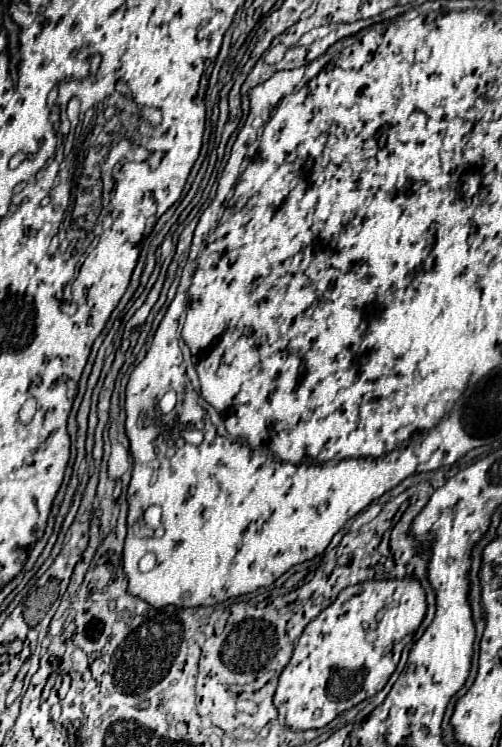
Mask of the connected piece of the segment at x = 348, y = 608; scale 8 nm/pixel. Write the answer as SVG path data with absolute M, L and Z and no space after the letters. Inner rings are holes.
M414 579L366 581L340 591L338 599L328 609L324 609L314 621L308 623L294 647L290 663L284 667L280 675L274 705L278 713L284 717L286 727L290 727L292 731L326 727L342 711L382 691L400 661L402 649L412 641L424 615L426 597L422 587L414 583Z

